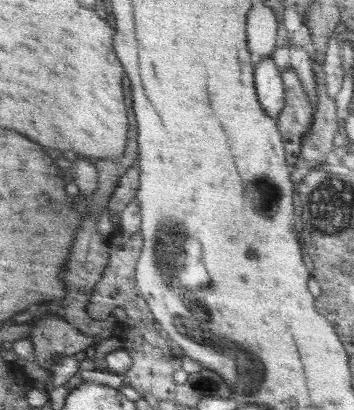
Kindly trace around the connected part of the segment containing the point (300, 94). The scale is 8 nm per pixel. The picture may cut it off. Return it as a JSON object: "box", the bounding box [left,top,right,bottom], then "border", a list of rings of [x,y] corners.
{"box":[276,68,316,169],"border":[[[287,68],[287,71],[282,72],[282,81],[284,105],[276,119],[279,131],[285,139],[287,162],[300,169],[301,144],[305,134],[311,130],[316,108],[297,72]]]}

